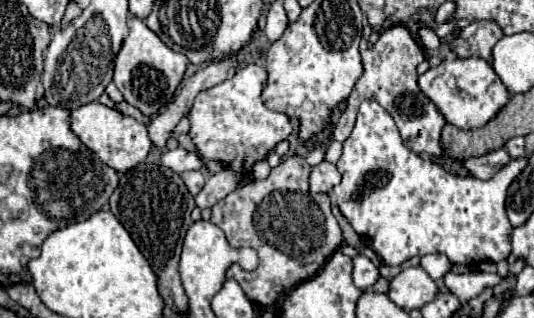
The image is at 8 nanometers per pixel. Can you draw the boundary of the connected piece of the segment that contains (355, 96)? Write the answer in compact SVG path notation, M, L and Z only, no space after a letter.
M400 25L386 29L380 35L380 39L374 43L372 49L364 49L362 51L364 73L356 81L350 97L346 99L346 109L340 115L340 121L336 123L336 127L332 131L334 141L344 143L348 139L348 135L352 133L360 103L364 99L376 99L396 121L400 135L402 135L404 143L408 145L408 149L412 149L418 155L434 155L434 157L446 155L444 147L440 145L440 131L446 125L446 121L444 121L442 113L436 109L436 105L418 87L416 67L420 61L424 61L424 53L422 53L420 45L412 39L408 29L400 27Z

